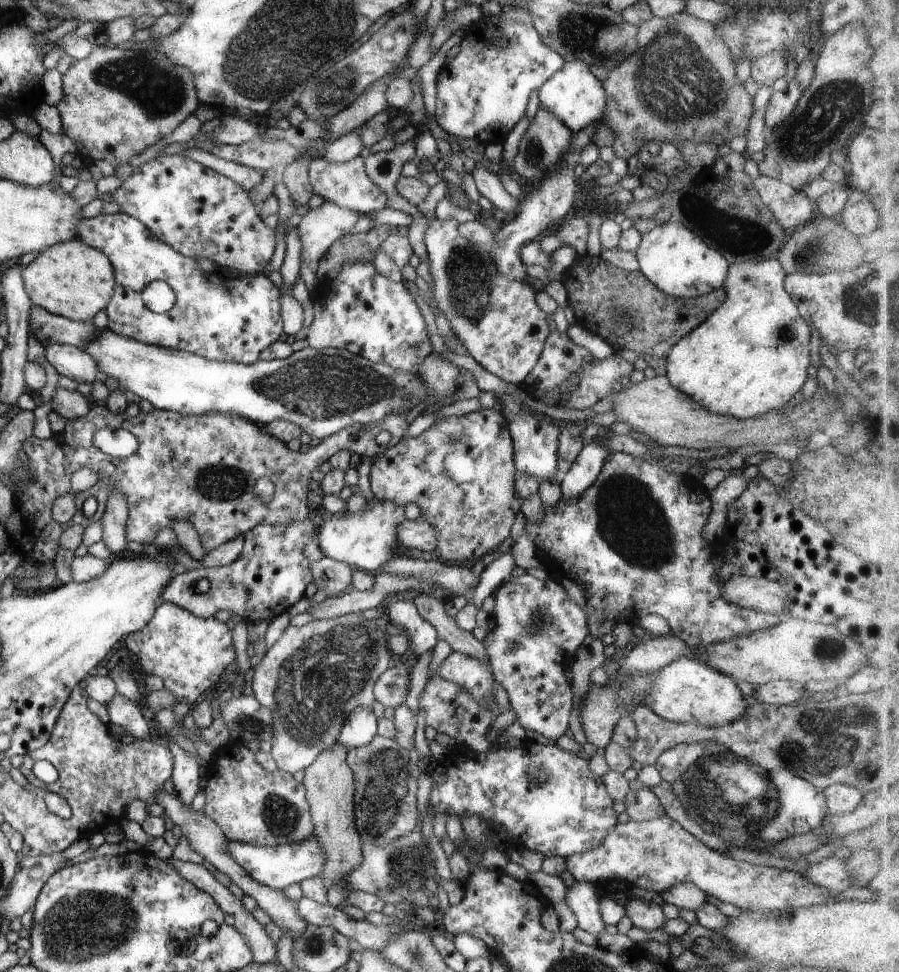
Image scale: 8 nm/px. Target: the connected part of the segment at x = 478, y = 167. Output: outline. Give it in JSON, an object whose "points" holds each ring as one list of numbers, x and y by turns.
{"points":[[476,163,471,175,474,177,478,192,488,198,495,208,510,214,517,211,518,202,502,187,499,176,489,167]]}

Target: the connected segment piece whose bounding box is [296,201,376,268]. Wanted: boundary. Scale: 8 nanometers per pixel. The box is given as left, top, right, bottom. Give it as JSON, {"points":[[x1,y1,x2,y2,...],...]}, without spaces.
{"points":[[330,201,312,209,296,225,302,241,300,260,305,260,307,262,305,264,314,268,314,264,317,264,328,252,330,245,334,244,334,241,337,241,341,236,366,234,370,229,373,229,376,225,372,222,372,215,375,213,353,211]]}

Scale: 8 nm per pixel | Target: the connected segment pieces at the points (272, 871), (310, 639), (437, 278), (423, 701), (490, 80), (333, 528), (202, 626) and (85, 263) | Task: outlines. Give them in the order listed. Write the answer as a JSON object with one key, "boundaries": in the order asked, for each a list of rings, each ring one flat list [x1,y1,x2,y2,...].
{"boundaries":[[[314,835,293,845,279,847,255,847,249,844,229,842,227,851,255,881,273,889,285,889,291,884,299,884,304,879,320,875,327,860,324,847]],[[357,612,356,614,341,616,338,619,322,620,317,619,315,622,310,623,305,627,297,627,288,625,282,632,275,645,268,650,264,656,261,656,262,661,258,666,253,668,252,675,252,690,253,696,256,697,262,706,268,708,273,714,273,727,275,730,275,737,272,739,271,754,277,764,277,768,287,773,294,774,298,770,304,770,307,766,310,766,316,757,321,754,323,750,332,748,337,741,341,726,347,719,347,716,351,713,354,707,366,707,372,708,375,702,375,696,373,694,373,688,377,683,378,677,392,664,393,653,386,645,386,632,383,624,375,619,370,619,370,616,366,616,366,612]],[[434,219,425,231,424,244,439,308,450,321,456,338,484,370,498,376,500,380,520,386,526,375,536,366,543,351,550,332,549,316,536,304,536,293,532,288,524,280,512,281,503,277,494,261,491,262,491,254,478,251,476,243,462,237,458,233,458,225,459,222,454,219]],[[430,676,420,697,418,698,419,710,424,710,427,726,432,726,437,732,448,734,454,738,458,747,467,749,472,754,486,753,489,744,486,741,486,732,491,729,495,718,501,714,496,702,488,707,481,707,470,693,460,685,450,681,440,680,439,676]],[[501,15,483,16,469,25,464,33,460,52,441,67,437,78,437,99,434,118,449,136,478,138,485,146,503,144,507,134,526,114,530,92,539,89,565,60,546,46,533,26,505,20]],[[374,496,366,501,366,507,361,512,334,514,329,520,318,524,314,540,319,544,324,557,374,574,379,567,397,556,397,527,406,520,404,509,401,504]],[[164,601,158,605,150,622,125,640,130,654,138,658,141,670,160,677,178,703,192,707,201,698,208,697,210,688,220,680,226,666,234,662,236,653,231,629,230,623,220,622,215,617,203,619,173,602]],[[79,238,66,243,58,243,50,247,27,264,22,271,22,278,27,295,34,305,45,308,56,316,66,317,71,321,82,323,92,322,94,316,100,310,104,310,115,289,115,272,110,259,98,249,84,244]]]}

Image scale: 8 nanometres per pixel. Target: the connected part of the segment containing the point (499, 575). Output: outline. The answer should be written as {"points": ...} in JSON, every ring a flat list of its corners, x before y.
{"points":[[505,546,502,548,502,556,490,563,482,571,479,585,475,588,471,598,476,603,476,606,481,608,485,598,492,596,493,591,498,590,498,587,506,580,506,577,511,575,511,571,515,566,514,555]]}

